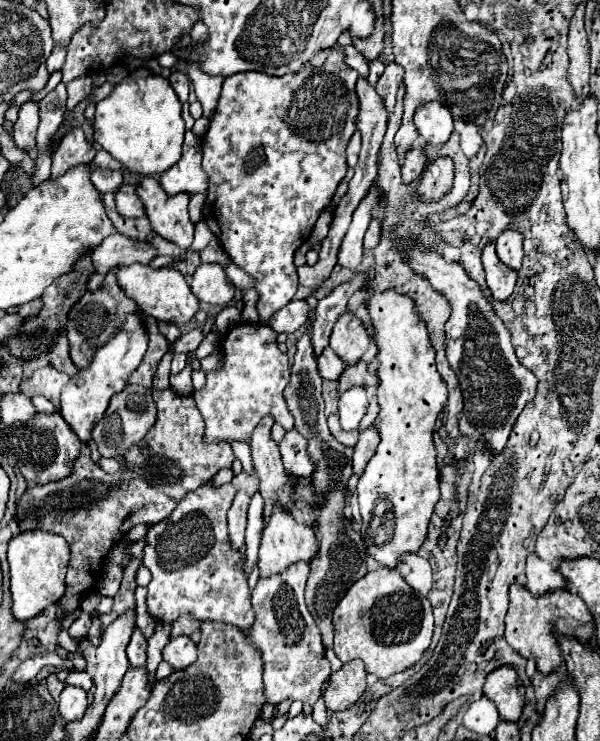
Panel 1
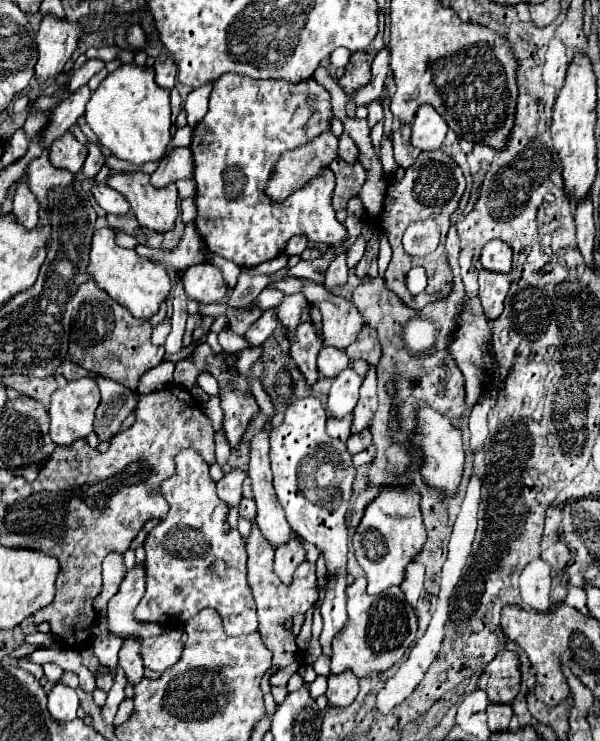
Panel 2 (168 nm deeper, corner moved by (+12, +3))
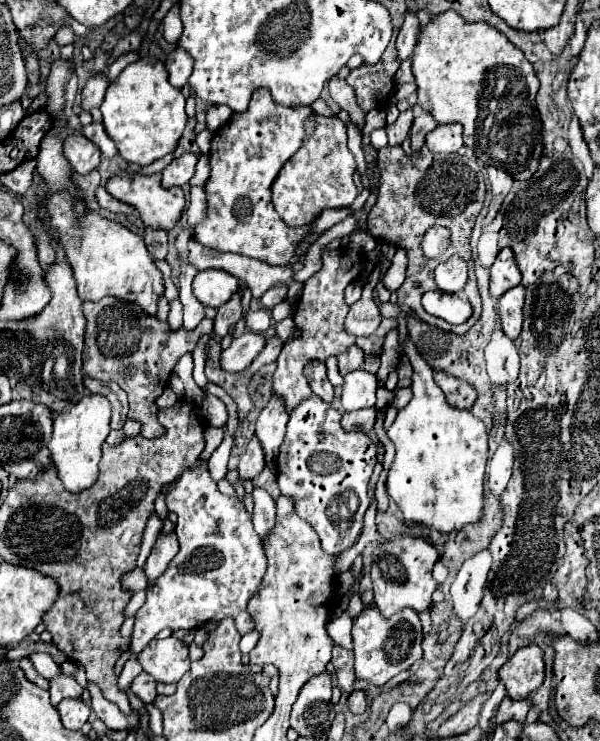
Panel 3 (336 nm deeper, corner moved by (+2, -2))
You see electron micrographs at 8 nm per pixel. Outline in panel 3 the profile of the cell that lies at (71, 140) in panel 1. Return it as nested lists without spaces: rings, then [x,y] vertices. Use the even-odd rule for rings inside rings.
[[[70,133],[64,143],[64,157],[78,175],[86,175],[100,163],[100,151],[82,133]]]

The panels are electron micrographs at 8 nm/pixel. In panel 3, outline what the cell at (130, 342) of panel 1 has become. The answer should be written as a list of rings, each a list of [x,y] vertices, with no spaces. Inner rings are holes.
[[[90,393],[84,395],[78,403],[74,403],[68,411],[62,411],[54,417],[54,435],[48,443],[52,453],[52,463],[58,469],[58,477],[62,479],[68,491],[84,491],[90,487],[98,475],[98,463],[102,457],[102,443],[110,433],[110,401],[102,395]]]

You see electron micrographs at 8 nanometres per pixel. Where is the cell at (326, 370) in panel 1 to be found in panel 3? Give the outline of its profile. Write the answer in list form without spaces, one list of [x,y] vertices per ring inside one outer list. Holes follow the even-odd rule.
[[[350,347],[348,351],[344,351],[342,355],[338,355],[338,371],[340,375],[346,375],[346,373],[352,373],[352,371],[358,371],[364,363],[364,351],[360,347]]]

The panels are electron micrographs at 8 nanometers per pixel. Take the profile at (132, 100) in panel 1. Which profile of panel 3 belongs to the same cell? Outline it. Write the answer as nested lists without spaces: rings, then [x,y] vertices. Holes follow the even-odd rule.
[[[174,49],[166,57],[166,67],[160,61],[138,59],[130,63],[108,87],[100,111],[104,115],[106,133],[116,143],[118,153],[126,161],[144,167],[176,149],[178,139],[182,137],[182,131],[186,127],[186,113],[184,113],[186,99],[180,93],[180,89],[188,83],[190,73],[192,73],[190,55],[182,49]],[[166,69],[170,75],[170,83],[174,87],[168,83]]]

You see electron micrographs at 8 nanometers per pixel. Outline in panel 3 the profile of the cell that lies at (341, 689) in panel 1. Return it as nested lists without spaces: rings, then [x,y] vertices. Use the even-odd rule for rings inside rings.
[[[352,691],[346,699],[348,709],[352,713],[364,713],[366,711],[366,693],[364,691]]]

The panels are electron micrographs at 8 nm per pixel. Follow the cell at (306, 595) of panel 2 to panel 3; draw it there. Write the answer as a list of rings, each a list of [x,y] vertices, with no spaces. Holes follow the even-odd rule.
[[[254,489],[254,529],[264,541],[276,523],[276,503],[264,489]]]

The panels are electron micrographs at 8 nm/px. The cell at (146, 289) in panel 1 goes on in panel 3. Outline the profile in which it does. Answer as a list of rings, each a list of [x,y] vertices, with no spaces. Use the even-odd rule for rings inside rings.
[[[58,193],[48,199],[46,207],[52,217],[50,225],[66,247],[66,257],[74,269],[80,297],[86,301],[100,301],[102,297],[112,295],[136,303],[146,311],[146,315],[156,317],[158,301],[164,295],[164,279],[156,269],[154,259],[146,251],[142,239],[136,233],[128,231],[124,225],[104,219],[98,213],[88,213],[76,227],[76,215],[70,195]]]

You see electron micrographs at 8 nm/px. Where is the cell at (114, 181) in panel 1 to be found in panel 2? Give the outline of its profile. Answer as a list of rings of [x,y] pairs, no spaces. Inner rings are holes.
[[[88,142],[88,158],[86,158],[86,162],[84,162],[82,172],[84,172],[88,178],[92,178],[92,176],[96,176],[96,174],[100,172],[102,166],[104,166],[104,156],[102,156],[100,144]]]

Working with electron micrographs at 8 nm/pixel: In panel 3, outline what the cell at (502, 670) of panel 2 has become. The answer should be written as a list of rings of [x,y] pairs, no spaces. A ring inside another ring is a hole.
[[[528,645],[518,649],[500,667],[498,677],[510,699],[526,699],[544,681],[544,655],[540,647]]]

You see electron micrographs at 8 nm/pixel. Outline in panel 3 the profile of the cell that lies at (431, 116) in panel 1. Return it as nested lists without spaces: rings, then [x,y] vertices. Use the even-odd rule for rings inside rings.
[[[438,125],[426,135],[426,147],[434,153],[456,153],[462,147],[462,125]]]

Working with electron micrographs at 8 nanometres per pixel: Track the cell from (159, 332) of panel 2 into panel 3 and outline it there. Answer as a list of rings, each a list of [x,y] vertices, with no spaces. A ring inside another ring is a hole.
[[[178,299],[170,301],[170,315],[168,315],[168,325],[170,329],[180,329],[182,327],[182,303]]]

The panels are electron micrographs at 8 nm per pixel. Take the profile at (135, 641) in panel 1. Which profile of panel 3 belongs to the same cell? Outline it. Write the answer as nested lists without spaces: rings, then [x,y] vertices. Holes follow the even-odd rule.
[[[142,671],[142,673],[132,681],[130,689],[132,689],[132,693],[138,695],[144,703],[152,703],[152,701],[154,701],[154,695],[156,695],[156,681],[154,681],[152,675],[148,675],[148,673]]]

